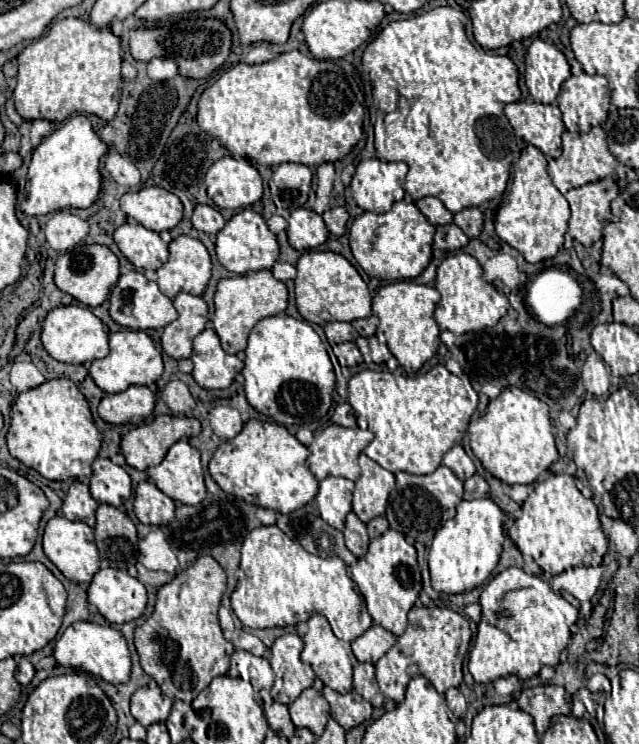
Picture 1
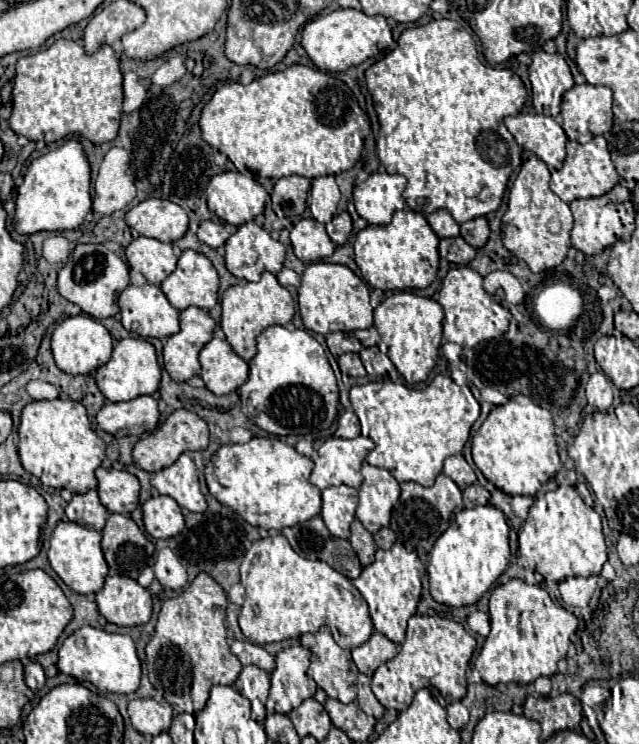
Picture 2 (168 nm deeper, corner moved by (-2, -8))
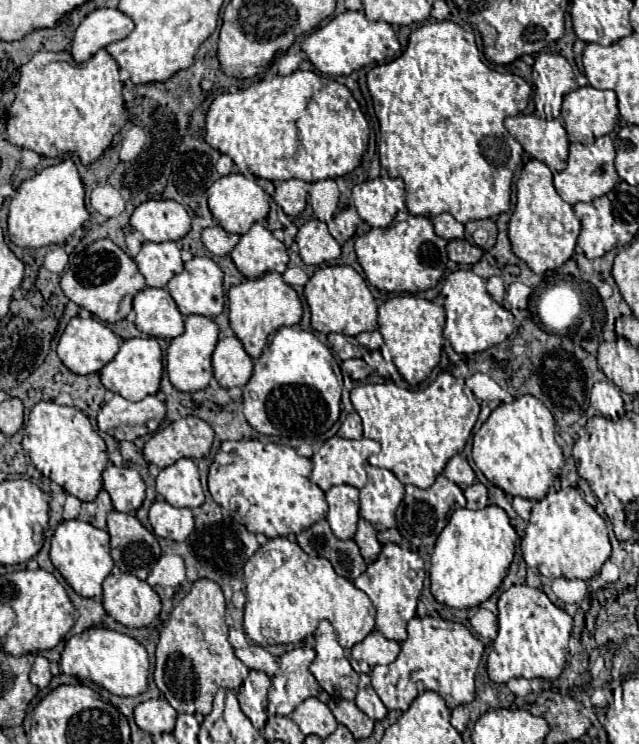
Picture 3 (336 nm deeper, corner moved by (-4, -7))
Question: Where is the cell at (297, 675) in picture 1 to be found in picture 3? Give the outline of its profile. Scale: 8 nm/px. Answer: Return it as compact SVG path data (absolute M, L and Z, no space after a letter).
M296 647L280 657L280 675L268 689L269 714L290 715L304 699L318 695L320 687L308 669L314 657L314 649L308 647Z

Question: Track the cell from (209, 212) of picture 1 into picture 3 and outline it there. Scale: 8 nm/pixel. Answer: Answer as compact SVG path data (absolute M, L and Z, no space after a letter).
M214 225L214 227L208 227L202 231L202 243L214 255L228 255L234 249L234 245L238 243L238 239L240 239L240 235L232 235L228 231L224 231L220 225Z

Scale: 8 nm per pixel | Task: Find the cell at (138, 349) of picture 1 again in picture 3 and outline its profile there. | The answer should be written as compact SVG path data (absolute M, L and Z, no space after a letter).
M138 337L138 339L122 341L118 355L100 369L100 381L108 391L122 395L124 399L140 401L140 399L148 397L148 395L158 393L162 371L164 371L162 351L160 351L160 345L156 343L156 339Z

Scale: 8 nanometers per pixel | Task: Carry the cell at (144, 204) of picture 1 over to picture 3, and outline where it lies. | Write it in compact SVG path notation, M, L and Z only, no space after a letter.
M146 201L134 209L130 225L142 233L146 241L164 243L178 241L190 231L190 217L176 201Z

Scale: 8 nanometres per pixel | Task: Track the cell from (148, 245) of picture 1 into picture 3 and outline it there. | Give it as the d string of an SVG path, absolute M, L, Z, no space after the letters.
M144 241L140 253L136 255L136 265L146 279L148 287L166 287L166 283L182 271L180 249L174 241L152 243Z

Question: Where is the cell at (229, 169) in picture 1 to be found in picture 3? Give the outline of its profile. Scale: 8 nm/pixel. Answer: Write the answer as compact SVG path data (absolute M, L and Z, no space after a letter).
M230 173L226 177L220 177L214 181L208 191L208 207L214 215L214 219L228 231L228 233L238 233L244 235L252 223L266 219L268 215L268 205L270 205L270 195L252 179L246 179L242 173Z

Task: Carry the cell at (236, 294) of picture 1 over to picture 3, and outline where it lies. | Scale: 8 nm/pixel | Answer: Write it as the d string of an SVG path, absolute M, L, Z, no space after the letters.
M266 273L258 279L246 279L240 285L234 285L228 291L228 319L230 319L230 327L234 331L234 335L242 341L246 353L256 359L264 345L266 339L272 331L276 331L278 327L290 327L296 325L302 317L302 305L300 299L296 295L296 291L284 283L280 273Z

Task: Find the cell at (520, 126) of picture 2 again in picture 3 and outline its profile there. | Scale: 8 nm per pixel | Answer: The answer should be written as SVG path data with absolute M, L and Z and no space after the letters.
M516 115L516 117L508 117L504 125L508 133L524 147L524 151L528 151L538 161L546 163L552 171L562 171L566 167L568 135L566 135L566 129L556 119L542 119L536 115Z

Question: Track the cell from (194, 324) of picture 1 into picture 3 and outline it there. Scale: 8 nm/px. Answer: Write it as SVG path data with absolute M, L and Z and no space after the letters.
M188 315L184 325L186 325L184 333L172 339L166 351L166 371L168 371L170 383L178 391L198 391L198 389L204 389L212 379L210 357L218 341L218 325L214 323L214 319L204 315Z

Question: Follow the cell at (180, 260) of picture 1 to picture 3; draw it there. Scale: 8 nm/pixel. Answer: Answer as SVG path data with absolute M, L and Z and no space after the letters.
M192 257L184 263L184 271L168 281L168 291L176 301L184 317L196 313L206 317L216 317L224 311L224 289L222 289L222 269L210 257Z

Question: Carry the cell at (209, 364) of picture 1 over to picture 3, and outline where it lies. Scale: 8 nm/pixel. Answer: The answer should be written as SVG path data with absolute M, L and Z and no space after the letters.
M224 337L212 353L212 369L224 389L244 387L252 375L252 359L236 337Z

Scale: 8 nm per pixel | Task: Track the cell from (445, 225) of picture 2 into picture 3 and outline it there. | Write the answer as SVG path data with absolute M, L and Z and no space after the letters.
M440 213L432 217L434 231L442 239L464 239L464 225L458 223L450 213Z

